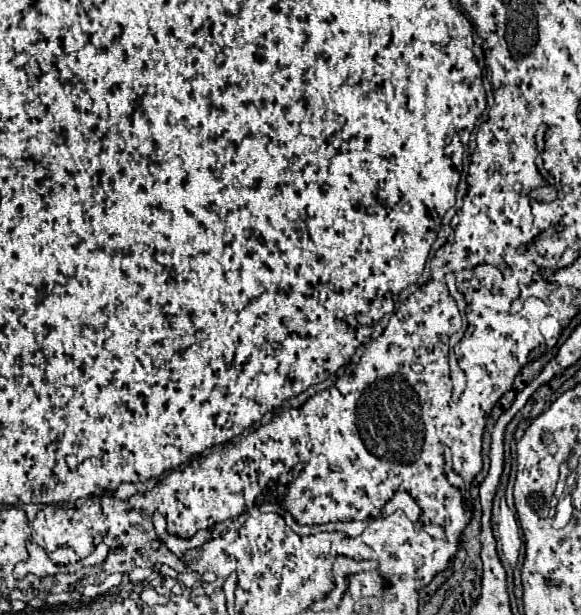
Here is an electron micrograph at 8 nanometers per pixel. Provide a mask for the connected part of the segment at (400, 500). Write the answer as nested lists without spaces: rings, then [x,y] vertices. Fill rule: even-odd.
[[[396,492],[394,498],[381,508],[381,517],[386,517],[396,510],[402,510],[412,522],[418,522],[420,519],[420,508],[416,500],[406,492]]]

